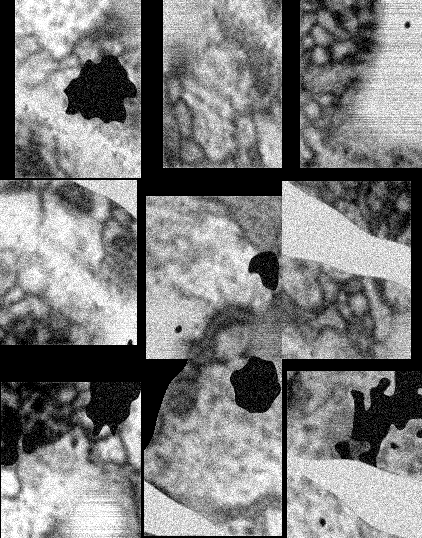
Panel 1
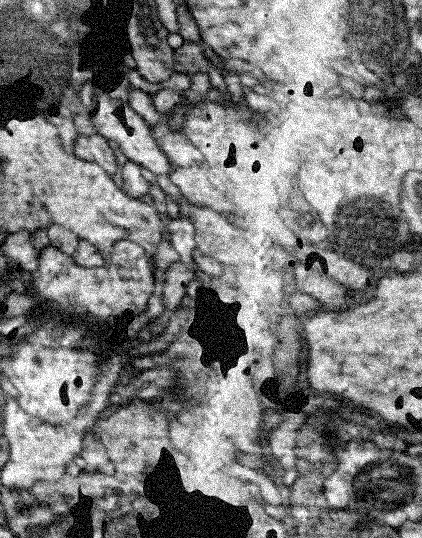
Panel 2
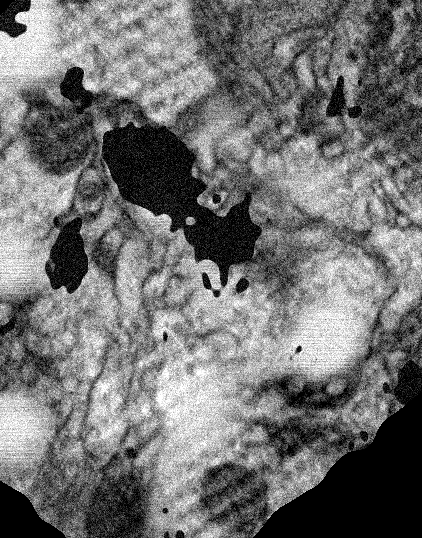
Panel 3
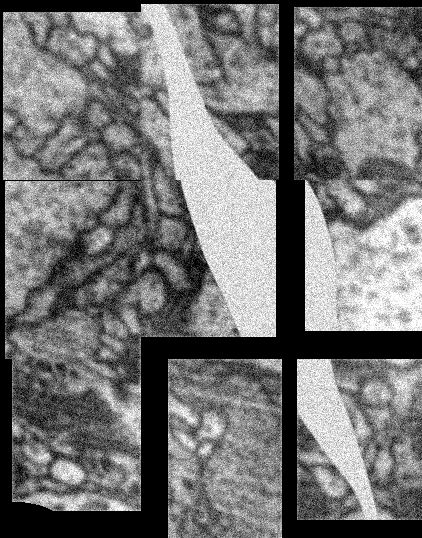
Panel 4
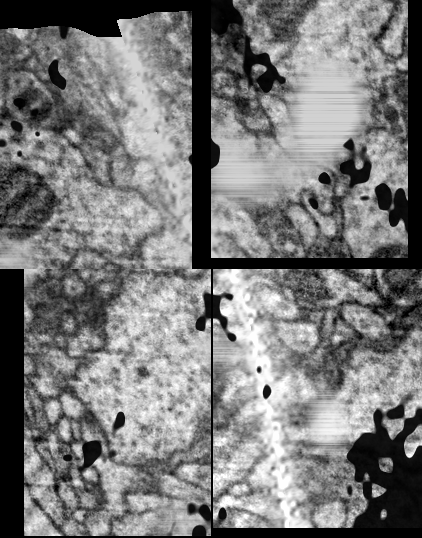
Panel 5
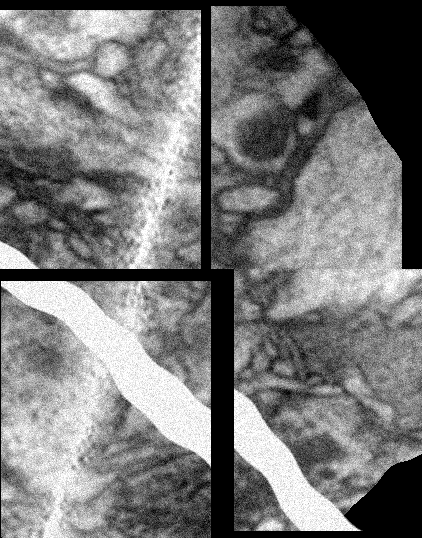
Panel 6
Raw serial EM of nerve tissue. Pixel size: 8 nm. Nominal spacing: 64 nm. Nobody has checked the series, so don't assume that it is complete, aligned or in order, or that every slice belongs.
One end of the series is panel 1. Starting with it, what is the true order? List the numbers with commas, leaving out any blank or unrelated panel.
1, 6, 5, 4, 3, 2

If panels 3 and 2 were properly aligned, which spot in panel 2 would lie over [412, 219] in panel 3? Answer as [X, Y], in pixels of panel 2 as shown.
[68, 477]

